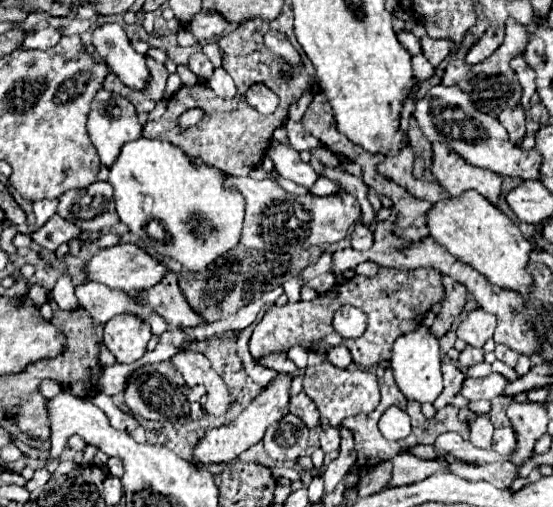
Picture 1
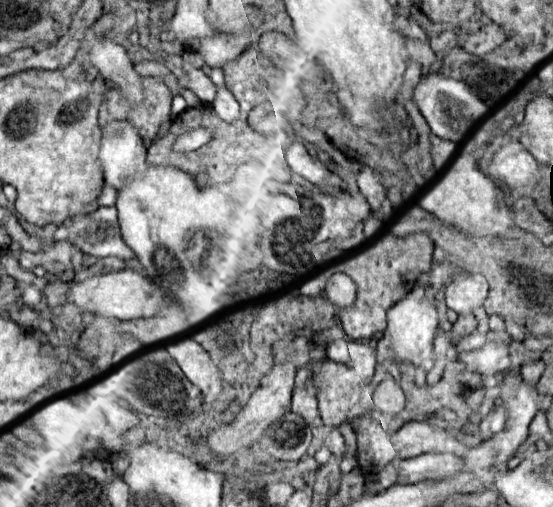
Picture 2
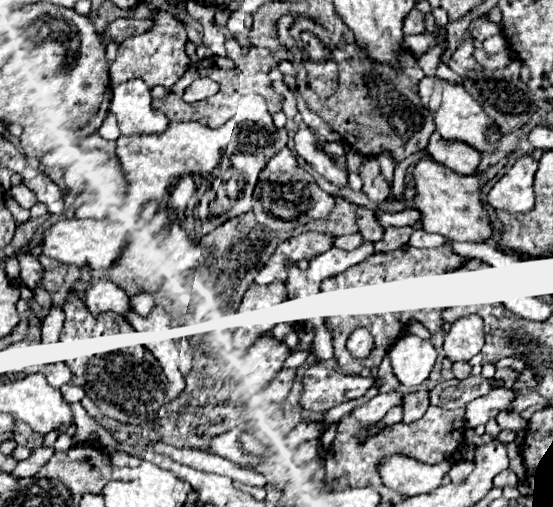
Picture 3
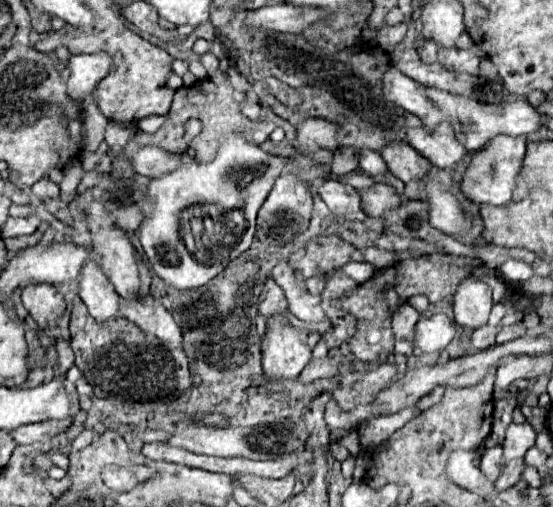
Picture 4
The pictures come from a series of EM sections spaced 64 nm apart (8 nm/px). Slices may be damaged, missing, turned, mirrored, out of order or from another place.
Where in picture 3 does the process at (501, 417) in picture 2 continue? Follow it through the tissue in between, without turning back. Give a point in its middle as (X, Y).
(459, 472)

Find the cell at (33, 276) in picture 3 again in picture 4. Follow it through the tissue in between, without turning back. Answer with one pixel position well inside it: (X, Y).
(45, 304)

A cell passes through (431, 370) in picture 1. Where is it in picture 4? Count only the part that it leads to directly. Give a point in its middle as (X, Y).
(432, 336)

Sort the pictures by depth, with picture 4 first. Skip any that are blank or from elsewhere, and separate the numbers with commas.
4, 3, 2, 1

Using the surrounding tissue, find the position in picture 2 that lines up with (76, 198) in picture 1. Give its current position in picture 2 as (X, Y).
(82, 224)

